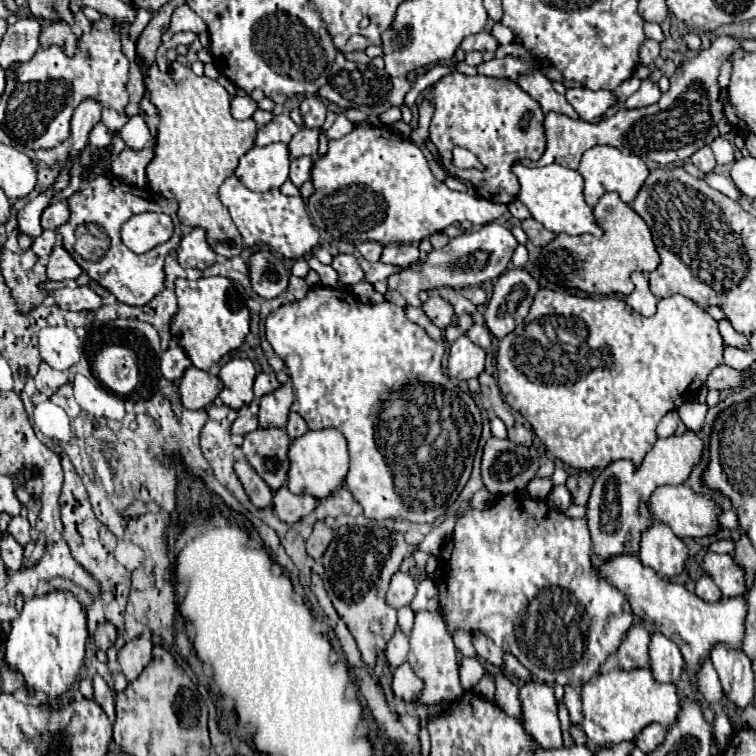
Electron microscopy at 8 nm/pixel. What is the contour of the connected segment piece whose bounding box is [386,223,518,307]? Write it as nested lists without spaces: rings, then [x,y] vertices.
[[[486,223],[476,231],[462,233],[458,237],[450,239],[442,249],[432,249],[424,261],[418,259],[414,263],[406,265],[400,273],[390,275],[386,279],[386,283],[388,283],[388,289],[398,291],[406,299],[408,305],[416,307],[416,297],[420,291],[430,291],[430,289],[438,289],[438,287],[464,289],[464,287],[472,287],[472,285],[482,285],[484,281],[498,279],[506,271],[516,245],[518,245],[518,241],[510,233],[508,227],[498,225],[498,223]]]

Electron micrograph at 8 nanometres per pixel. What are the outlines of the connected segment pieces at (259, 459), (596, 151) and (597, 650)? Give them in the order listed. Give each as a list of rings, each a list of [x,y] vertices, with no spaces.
[[[256,429],[244,437],[242,453],[272,491],[286,481],[290,441],[284,429]]]
[[[606,145],[588,149],[582,155],[578,171],[584,177],[584,199],[590,207],[594,207],[598,203],[598,199],[608,191],[616,191],[624,203],[632,203],[636,193],[640,191],[640,185],[648,177],[648,167],[640,157],[624,155],[618,149],[612,149],[612,147],[606,147]]]
[[[512,493],[512,495],[502,495],[494,501],[494,505],[476,511],[470,509],[466,511],[454,527],[452,539],[450,543],[446,543],[446,547],[440,553],[438,559],[438,577],[436,577],[436,585],[440,589],[440,609],[446,617],[448,629],[466,629],[468,633],[472,631],[482,631],[484,635],[488,635],[502,651],[512,653],[514,657],[518,657],[518,661],[532,671],[534,675],[538,675],[542,681],[546,683],[560,683],[560,685],[582,685],[586,681],[592,681],[598,677],[598,671],[602,667],[602,663],[606,661],[606,657],[610,653],[616,653],[622,639],[626,637],[628,629],[634,625],[634,613],[630,609],[628,599],[610,583],[602,581],[592,567],[592,543],[590,543],[590,533],[588,533],[588,525],[584,519],[570,519],[566,517],[562,511],[548,507],[546,503],[542,503],[540,499],[532,499],[524,493]]]

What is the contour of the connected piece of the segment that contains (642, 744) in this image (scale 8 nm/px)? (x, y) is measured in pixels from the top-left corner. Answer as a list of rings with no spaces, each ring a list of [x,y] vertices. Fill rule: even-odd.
[[[650,723],[636,735],[634,743],[648,755],[660,745],[660,741],[664,741],[664,733],[666,733],[666,729],[660,723]]]

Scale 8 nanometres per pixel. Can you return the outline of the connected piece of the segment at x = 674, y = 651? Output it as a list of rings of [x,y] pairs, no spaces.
[[[652,631],[648,653],[650,653],[650,671],[658,683],[674,683],[680,679],[684,659],[678,645],[672,639],[664,637],[658,631]]]

